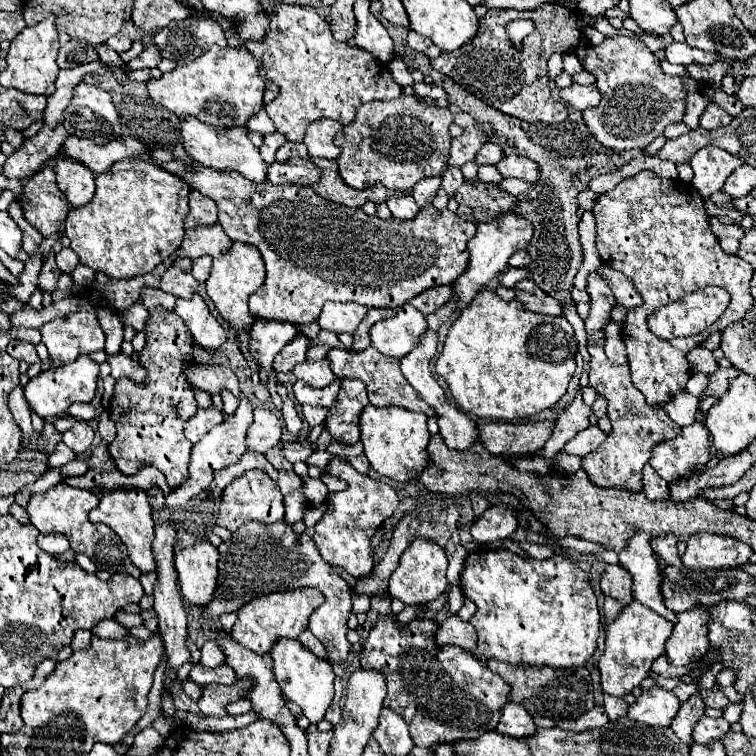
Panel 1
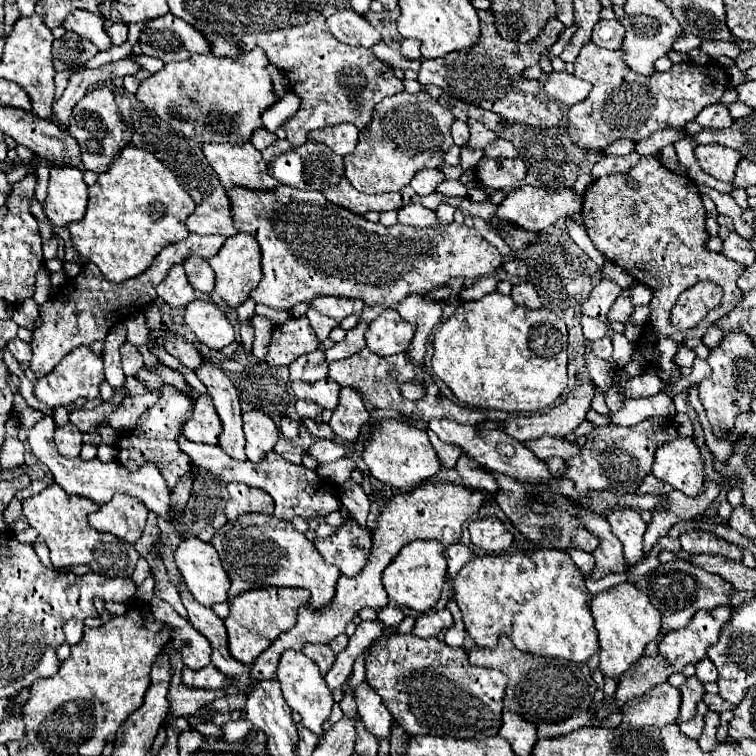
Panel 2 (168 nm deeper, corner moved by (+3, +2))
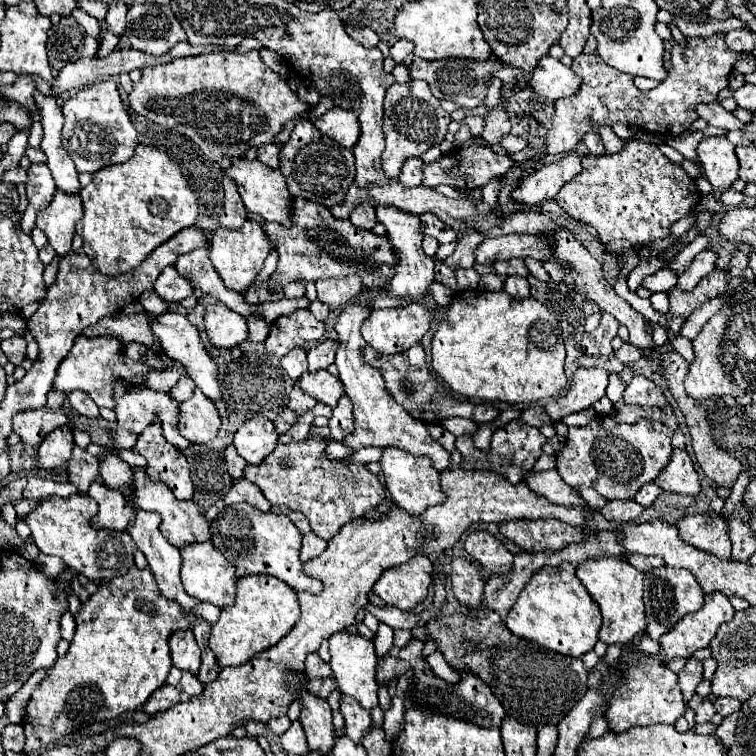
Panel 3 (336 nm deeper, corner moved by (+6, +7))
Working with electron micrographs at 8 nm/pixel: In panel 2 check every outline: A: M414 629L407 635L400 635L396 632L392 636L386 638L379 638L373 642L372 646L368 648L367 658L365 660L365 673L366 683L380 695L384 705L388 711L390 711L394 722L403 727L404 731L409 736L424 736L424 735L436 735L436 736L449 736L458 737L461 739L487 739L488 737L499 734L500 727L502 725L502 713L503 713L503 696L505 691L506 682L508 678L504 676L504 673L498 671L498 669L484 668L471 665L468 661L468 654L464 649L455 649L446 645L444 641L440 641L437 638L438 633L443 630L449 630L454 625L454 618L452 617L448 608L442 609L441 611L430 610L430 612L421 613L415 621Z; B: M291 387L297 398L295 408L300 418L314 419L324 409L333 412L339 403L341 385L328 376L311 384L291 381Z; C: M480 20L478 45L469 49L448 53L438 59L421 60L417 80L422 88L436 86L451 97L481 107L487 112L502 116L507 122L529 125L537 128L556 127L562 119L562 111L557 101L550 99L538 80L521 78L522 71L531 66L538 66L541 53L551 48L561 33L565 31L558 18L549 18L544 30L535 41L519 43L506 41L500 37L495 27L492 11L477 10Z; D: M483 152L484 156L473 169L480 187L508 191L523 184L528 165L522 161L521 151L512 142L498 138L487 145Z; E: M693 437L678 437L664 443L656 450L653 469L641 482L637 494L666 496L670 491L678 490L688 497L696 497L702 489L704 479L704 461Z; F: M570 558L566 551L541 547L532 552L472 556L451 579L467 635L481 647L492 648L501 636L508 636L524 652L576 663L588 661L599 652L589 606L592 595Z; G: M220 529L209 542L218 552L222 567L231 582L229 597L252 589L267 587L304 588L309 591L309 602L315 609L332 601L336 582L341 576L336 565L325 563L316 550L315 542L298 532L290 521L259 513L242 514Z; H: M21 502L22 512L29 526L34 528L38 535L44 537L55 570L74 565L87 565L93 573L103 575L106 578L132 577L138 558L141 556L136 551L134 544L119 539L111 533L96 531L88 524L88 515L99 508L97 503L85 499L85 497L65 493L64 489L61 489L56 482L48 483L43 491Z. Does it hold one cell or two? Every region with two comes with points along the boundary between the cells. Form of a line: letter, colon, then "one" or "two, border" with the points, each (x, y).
A: two, border (410, 632), (422, 637), (436, 637)
B: two, border (297, 400), (313, 400), (323, 409)
C: one
D: two, border (484, 156), (491, 158), (519, 157)
E: two, border (650, 474), (667, 482), (673, 489)
F: one
G: one
H: one

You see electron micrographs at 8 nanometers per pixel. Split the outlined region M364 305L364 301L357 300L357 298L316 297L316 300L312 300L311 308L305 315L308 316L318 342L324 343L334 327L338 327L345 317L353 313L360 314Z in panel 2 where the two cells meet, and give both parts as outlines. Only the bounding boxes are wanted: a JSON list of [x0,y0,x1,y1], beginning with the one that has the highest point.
[[311,296,364,322],[305,308,340,343]]

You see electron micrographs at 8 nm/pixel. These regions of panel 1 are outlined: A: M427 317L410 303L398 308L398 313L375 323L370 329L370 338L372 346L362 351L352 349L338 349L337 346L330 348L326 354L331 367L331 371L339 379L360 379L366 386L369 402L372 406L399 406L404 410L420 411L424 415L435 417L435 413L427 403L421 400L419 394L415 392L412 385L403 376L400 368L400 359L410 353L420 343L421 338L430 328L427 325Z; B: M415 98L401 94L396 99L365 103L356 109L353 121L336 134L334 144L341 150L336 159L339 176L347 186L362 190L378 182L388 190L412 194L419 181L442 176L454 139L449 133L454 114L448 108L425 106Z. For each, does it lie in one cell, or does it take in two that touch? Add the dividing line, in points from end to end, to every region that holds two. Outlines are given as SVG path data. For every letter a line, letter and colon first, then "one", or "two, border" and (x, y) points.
A: two, border (372, 346), (386, 356), (399, 359)
B: one

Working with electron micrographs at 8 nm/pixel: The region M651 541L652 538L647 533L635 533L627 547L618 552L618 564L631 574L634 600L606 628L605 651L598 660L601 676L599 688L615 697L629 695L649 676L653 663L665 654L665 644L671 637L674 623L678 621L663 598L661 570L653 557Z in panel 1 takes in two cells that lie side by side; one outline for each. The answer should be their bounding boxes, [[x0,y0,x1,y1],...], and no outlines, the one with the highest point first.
[[618,533,678,624],[598,600,674,698]]

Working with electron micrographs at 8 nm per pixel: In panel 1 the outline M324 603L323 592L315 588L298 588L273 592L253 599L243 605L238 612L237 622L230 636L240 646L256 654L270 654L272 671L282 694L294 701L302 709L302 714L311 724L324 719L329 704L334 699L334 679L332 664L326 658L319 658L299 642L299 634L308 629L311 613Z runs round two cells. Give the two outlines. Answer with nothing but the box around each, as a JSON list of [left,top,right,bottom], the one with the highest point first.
[[229,587,324,655],[269,639,336,724]]

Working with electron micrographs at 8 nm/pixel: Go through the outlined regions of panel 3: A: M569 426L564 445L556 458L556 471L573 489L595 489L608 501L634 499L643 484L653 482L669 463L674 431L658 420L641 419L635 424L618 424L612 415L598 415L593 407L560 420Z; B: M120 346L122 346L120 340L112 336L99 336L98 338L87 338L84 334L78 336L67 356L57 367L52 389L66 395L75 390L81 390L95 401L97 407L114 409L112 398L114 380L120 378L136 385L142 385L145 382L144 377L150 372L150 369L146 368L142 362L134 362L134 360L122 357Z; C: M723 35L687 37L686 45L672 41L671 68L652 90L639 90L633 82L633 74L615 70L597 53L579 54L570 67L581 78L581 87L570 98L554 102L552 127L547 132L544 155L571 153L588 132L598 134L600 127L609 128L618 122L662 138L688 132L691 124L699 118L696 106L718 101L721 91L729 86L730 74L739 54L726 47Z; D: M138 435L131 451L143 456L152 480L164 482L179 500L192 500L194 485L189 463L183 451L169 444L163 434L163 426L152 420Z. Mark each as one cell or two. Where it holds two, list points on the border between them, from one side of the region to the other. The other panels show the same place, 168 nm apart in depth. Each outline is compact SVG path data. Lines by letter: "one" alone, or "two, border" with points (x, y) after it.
A: two, border (597, 414), (583, 425), (569, 427)
B: one
C: one
D: one

